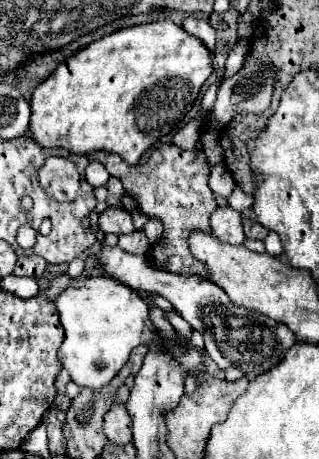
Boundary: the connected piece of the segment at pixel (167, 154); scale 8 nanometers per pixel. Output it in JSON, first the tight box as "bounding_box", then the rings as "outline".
{"bounding_box":[90,143,216,277],"outline":[[[172,143],[158,145],[150,151],[140,163],[128,165],[118,155],[96,151],[90,155],[90,159],[100,161],[110,175],[120,177],[124,183],[126,193],[134,195],[138,201],[138,207],[150,218],[156,218],[164,223],[162,239],[152,245],[150,249],[150,265],[156,269],[168,269],[174,273],[188,273],[188,275],[202,275],[208,277],[208,271],[204,271],[204,263],[196,263],[192,259],[190,247],[188,247],[188,235],[192,231],[210,231],[210,215],[216,211],[216,197],[212,189],[208,187],[210,177],[210,165],[206,161],[204,151],[184,151]]]}

